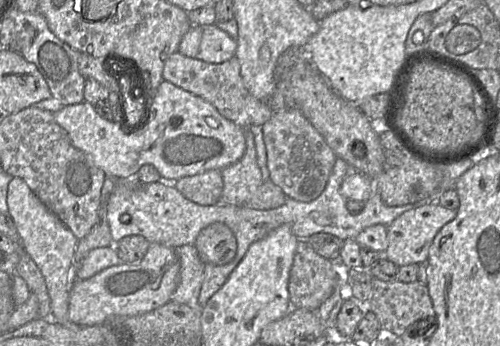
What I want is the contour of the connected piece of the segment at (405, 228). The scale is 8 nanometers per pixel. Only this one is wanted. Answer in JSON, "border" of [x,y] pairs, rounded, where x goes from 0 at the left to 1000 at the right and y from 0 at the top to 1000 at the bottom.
{"border":[[[876,587],[852,590],[804,616],[772,656],[776,711],[768,728],[768,743],[796,772],[838,763],[856,751],[858,717],[872,676],[912,621],[912,607],[890,601]]]}

